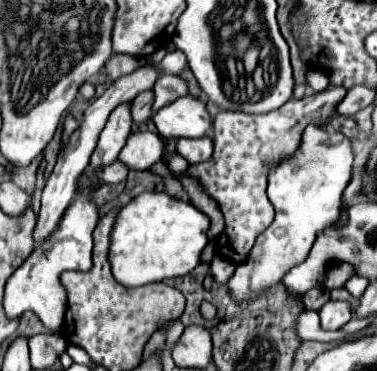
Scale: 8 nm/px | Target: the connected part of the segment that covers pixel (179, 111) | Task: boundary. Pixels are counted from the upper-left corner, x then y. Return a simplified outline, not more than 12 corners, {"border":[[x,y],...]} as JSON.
{"border":[[183,96],[155,114],[165,138],[203,138],[211,130],[205,102]]}

